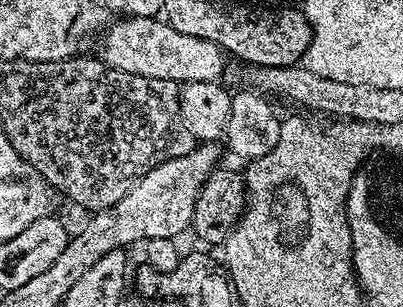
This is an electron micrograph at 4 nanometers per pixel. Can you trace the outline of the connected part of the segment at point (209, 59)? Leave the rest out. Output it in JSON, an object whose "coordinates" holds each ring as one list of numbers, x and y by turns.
{"coordinates":[[122,17,104,31,105,47,99,51,101,61,111,68,131,72,135,76,151,76,178,84,189,82,221,82,225,74,227,55,221,47,195,36,175,32,168,22,154,18]]}

